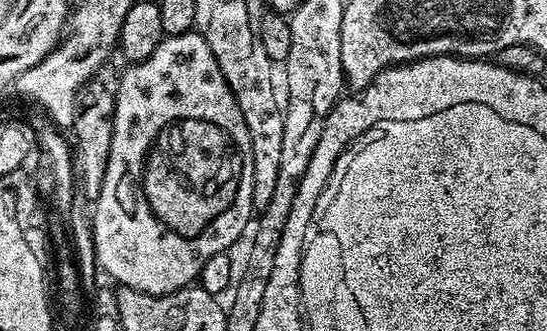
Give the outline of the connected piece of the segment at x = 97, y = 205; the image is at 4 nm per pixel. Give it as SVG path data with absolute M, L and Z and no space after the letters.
M175 34L163 37L162 43L148 56L148 60L136 62L125 67L122 79L114 90L114 119L112 120L112 148L108 152L108 168L104 172L104 184L100 196L92 204L92 223L94 238L94 257L97 265L107 270L118 286L131 286L140 293L161 295L174 293L182 287L189 287L197 279L204 264L212 256L225 254L226 250L244 232L244 224L255 213L252 200L252 144L248 124L240 116L240 108L212 56L212 48L201 34Z

